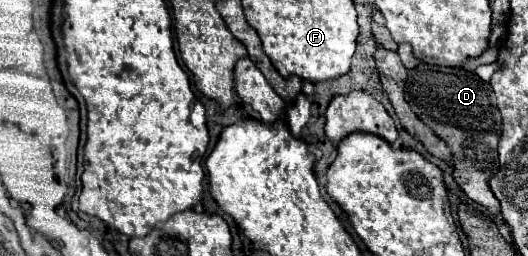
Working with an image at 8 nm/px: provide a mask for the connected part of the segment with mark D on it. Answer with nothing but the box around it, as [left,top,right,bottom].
[404,64,500,216]

